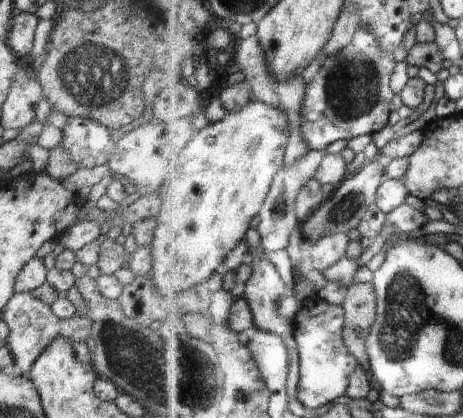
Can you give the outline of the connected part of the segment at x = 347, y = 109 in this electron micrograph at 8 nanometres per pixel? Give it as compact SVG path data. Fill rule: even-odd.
M361 29L356 34L353 42L341 54L327 56L323 68L315 76L311 86L308 86L302 110L302 131L312 150L327 153L343 139L352 141L365 135L377 134L389 124L389 118L393 114L394 107L391 104L395 92L391 88L391 76L397 68L397 60L393 54L387 54L381 48L379 39L372 31L365 32Z

